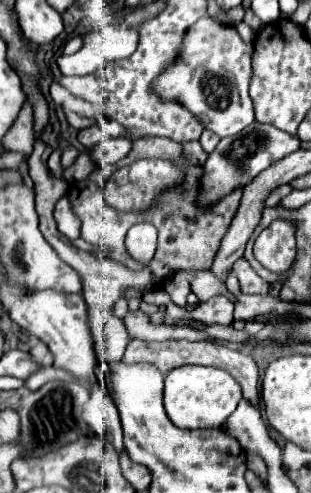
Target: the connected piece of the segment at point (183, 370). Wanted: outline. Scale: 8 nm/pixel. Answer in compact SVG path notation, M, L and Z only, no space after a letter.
M178 367L168 373L164 383L166 413L180 429L218 429L236 411L242 399L238 381L216 367Z

